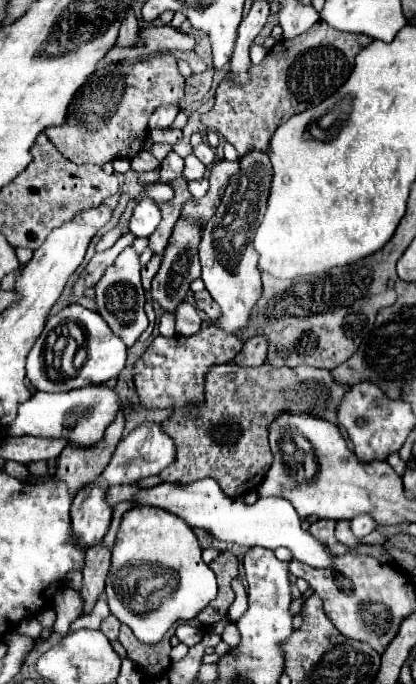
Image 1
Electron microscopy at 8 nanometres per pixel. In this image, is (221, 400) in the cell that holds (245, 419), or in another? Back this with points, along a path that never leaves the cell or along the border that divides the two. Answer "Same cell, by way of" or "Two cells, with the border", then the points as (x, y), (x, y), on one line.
Same cell, by way of (237, 414)

